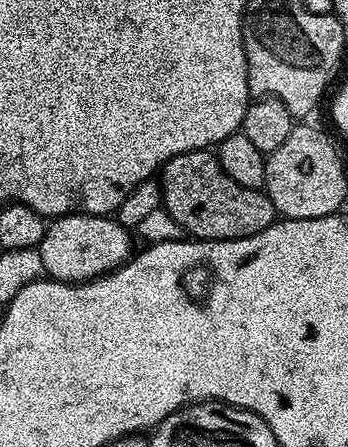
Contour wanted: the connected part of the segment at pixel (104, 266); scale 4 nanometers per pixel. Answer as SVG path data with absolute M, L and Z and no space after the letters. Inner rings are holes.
M59 215L46 226L39 248L45 275L61 283L83 283L108 275L134 254L130 228L108 215Z

